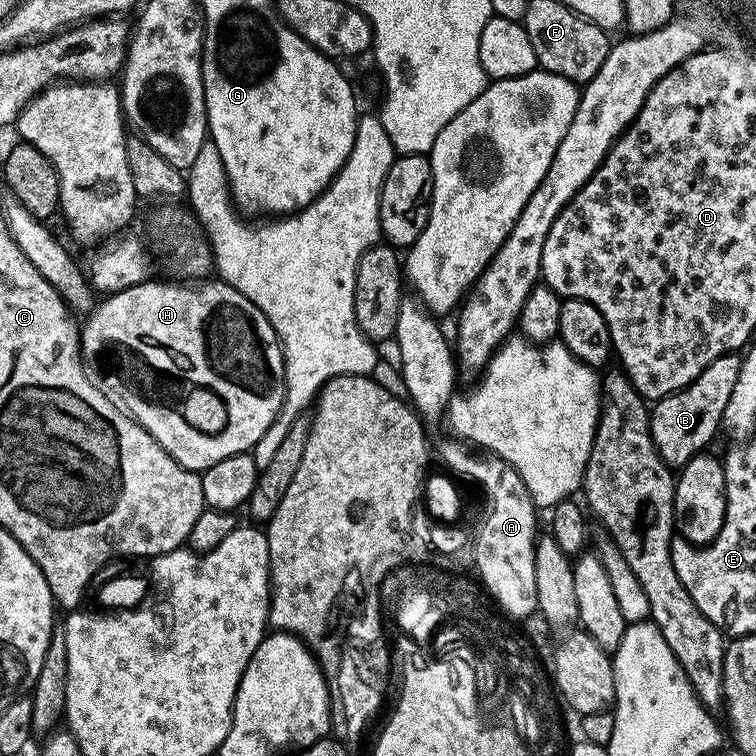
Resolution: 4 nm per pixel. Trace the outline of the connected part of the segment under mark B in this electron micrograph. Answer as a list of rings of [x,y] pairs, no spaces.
[[[736,354],[719,356],[698,374],[692,384],[678,389],[677,392],[663,396],[650,408],[650,434],[658,454],[669,466],[683,466],[690,458],[701,455],[704,448],[716,432],[721,431],[726,402],[730,402],[730,394],[734,390],[734,382],[740,377],[741,357]]]

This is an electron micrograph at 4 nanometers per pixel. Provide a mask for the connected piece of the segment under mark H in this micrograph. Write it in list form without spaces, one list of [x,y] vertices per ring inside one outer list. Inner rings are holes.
[[[149,278],[143,284],[135,284],[126,290],[113,292],[107,298],[101,299],[104,301],[101,304],[99,301],[93,307],[90,315],[85,319],[89,320],[83,321],[80,330],[80,356],[84,359],[85,368],[91,370],[92,379],[97,382],[103,381],[103,370],[94,368],[96,360],[112,355],[112,360],[116,363],[116,372],[121,380],[119,403],[126,406],[128,415],[156,439],[158,446],[162,446],[166,454],[175,458],[183,468],[198,473],[204,473],[215,463],[222,462],[223,459],[230,458],[232,455],[247,453],[255,448],[258,438],[262,438],[262,434],[270,430],[284,401],[284,351],[274,326],[270,326],[266,314],[262,314],[262,310],[258,310],[258,306],[254,306],[250,298],[238,294],[238,290],[234,290],[229,284],[215,283],[204,284],[201,288],[187,288],[184,284],[159,284],[155,278]]]

